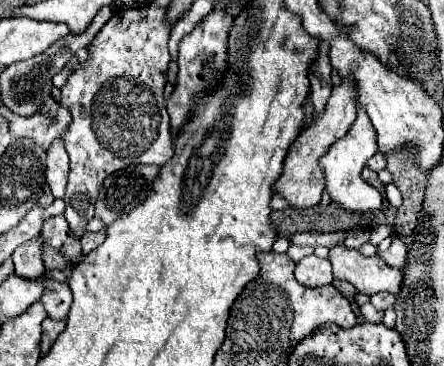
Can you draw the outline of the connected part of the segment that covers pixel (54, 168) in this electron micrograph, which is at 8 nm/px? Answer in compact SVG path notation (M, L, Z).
M55 140L47 150L47 184L55 198L63 198L69 174L69 158L61 140Z

